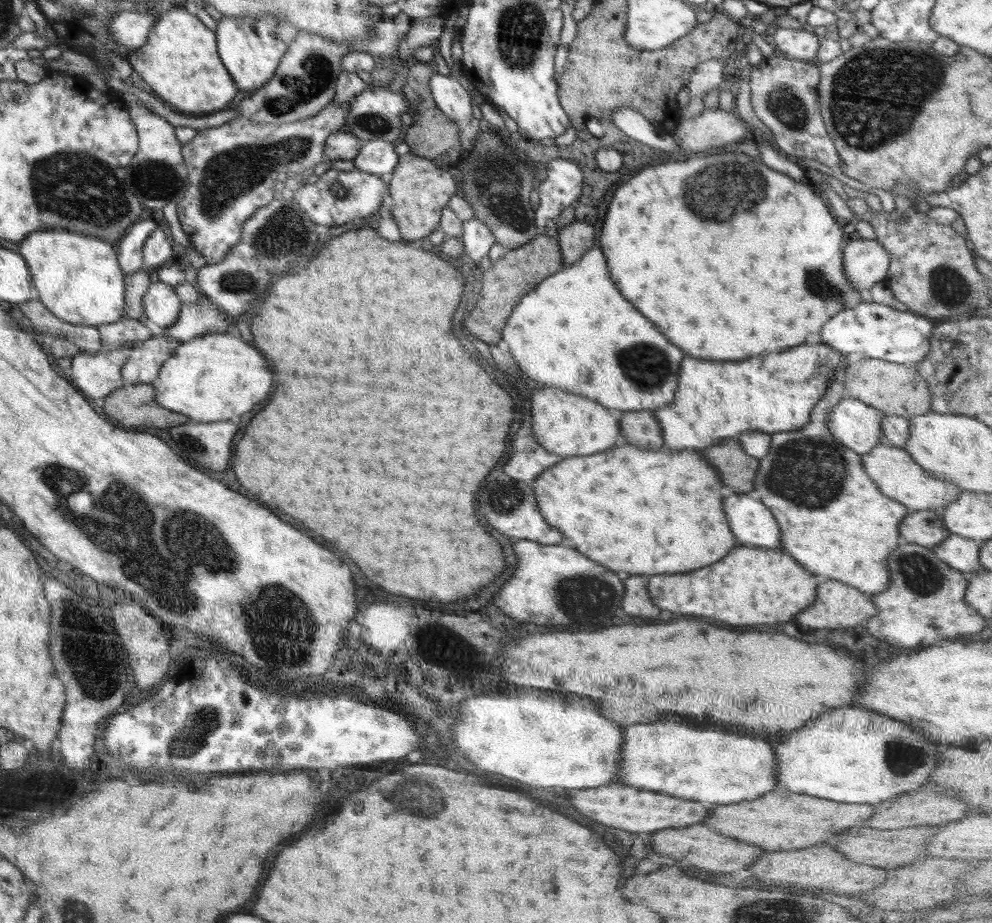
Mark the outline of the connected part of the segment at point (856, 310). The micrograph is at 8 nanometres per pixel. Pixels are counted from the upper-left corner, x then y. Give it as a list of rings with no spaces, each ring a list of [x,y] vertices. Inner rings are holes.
[[[871,299],[846,308],[832,316],[824,330],[820,332],[820,343],[832,345],[840,353],[864,359],[882,359],[888,362],[908,365],[920,362],[930,352],[930,334],[936,321],[912,311],[896,310],[886,304],[876,303]]]

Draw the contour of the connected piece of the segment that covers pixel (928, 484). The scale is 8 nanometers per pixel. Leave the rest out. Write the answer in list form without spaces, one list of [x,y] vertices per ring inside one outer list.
[[[883,443],[874,446],[870,452],[862,454],[860,459],[862,459],[864,471],[878,485],[878,489],[884,495],[906,505],[906,508],[911,512],[928,509],[941,511],[948,504],[952,504],[964,491],[950,481],[944,481],[944,479],[930,475],[910,457],[910,453],[904,448]]]

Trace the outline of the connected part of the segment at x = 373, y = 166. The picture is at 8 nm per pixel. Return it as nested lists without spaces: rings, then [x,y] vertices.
[[[376,139],[366,142],[353,158],[354,168],[375,175],[392,172],[399,161],[393,142]]]

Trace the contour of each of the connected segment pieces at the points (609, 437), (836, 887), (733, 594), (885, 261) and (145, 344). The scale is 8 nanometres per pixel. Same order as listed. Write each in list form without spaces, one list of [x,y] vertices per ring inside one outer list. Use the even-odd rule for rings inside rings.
[[[542,388],[532,396],[532,428],[546,451],[562,458],[588,456],[620,444],[620,421],[595,400],[564,392],[560,388]]]
[[[818,843],[802,849],[764,851],[750,865],[749,869],[758,880],[764,880],[770,884],[776,884],[776,880],[790,882],[790,884],[797,884],[799,888],[803,887],[806,890],[822,890],[838,895],[849,895],[857,899],[866,891],[884,883],[888,877],[886,869],[848,860],[838,850],[834,850],[832,846],[825,843]]]
[[[744,546],[735,548],[712,566],[684,574],[654,576],[648,584],[650,599],[661,610],[678,614],[710,616],[734,626],[756,626],[788,622],[816,600],[816,588],[826,578],[798,566],[796,559],[779,548]],[[664,580],[664,590],[662,590]],[[664,594],[664,600],[662,600]]]
[[[856,239],[844,246],[844,272],[852,287],[858,289],[858,293],[866,292],[869,295],[870,288],[877,282],[884,281],[890,266],[890,253],[876,241],[876,239]]]
[[[151,335],[148,340],[136,343],[123,367],[123,386],[153,383],[162,365],[177,350],[181,342],[170,335]]]

